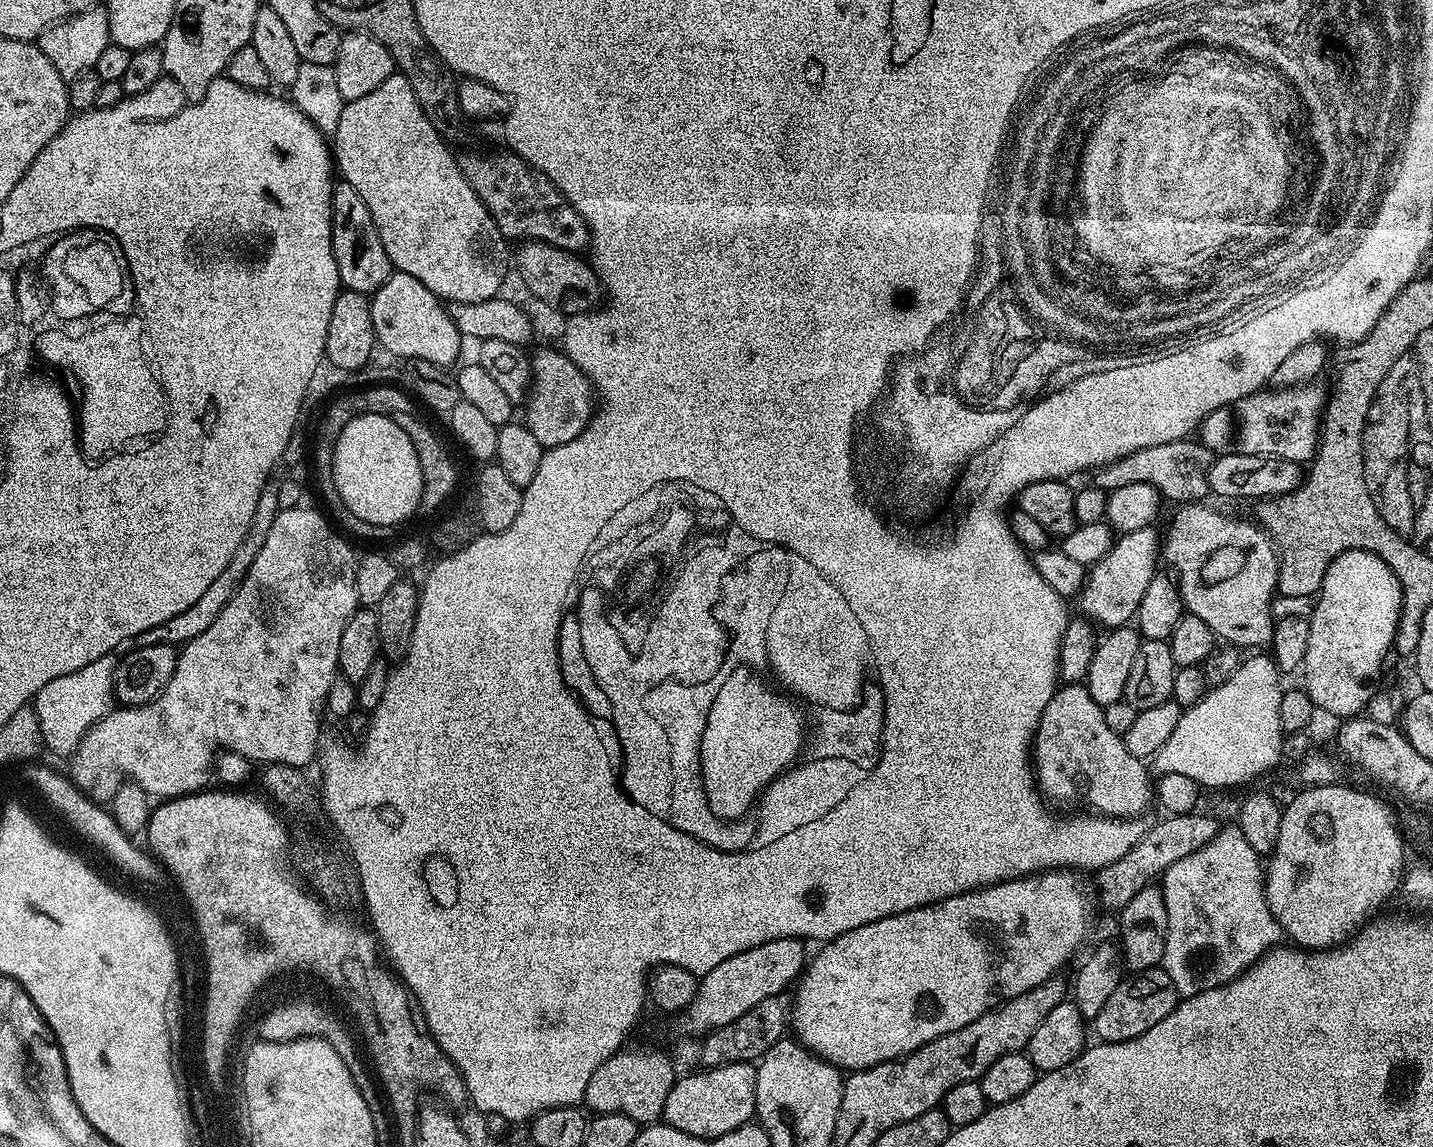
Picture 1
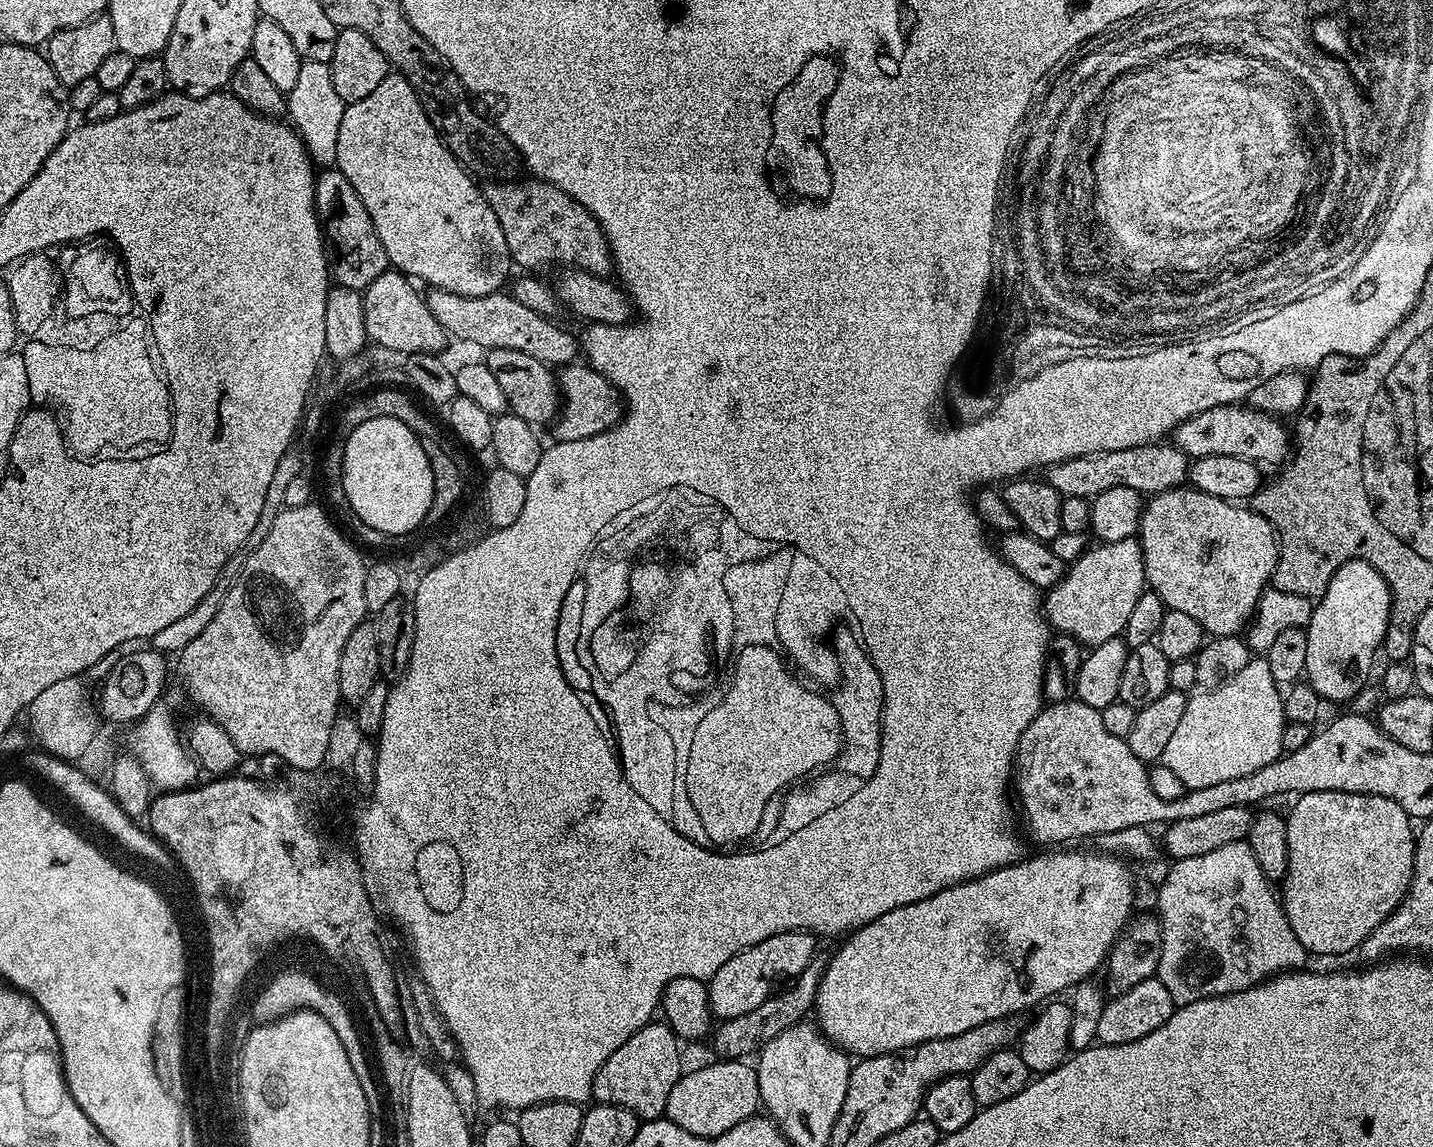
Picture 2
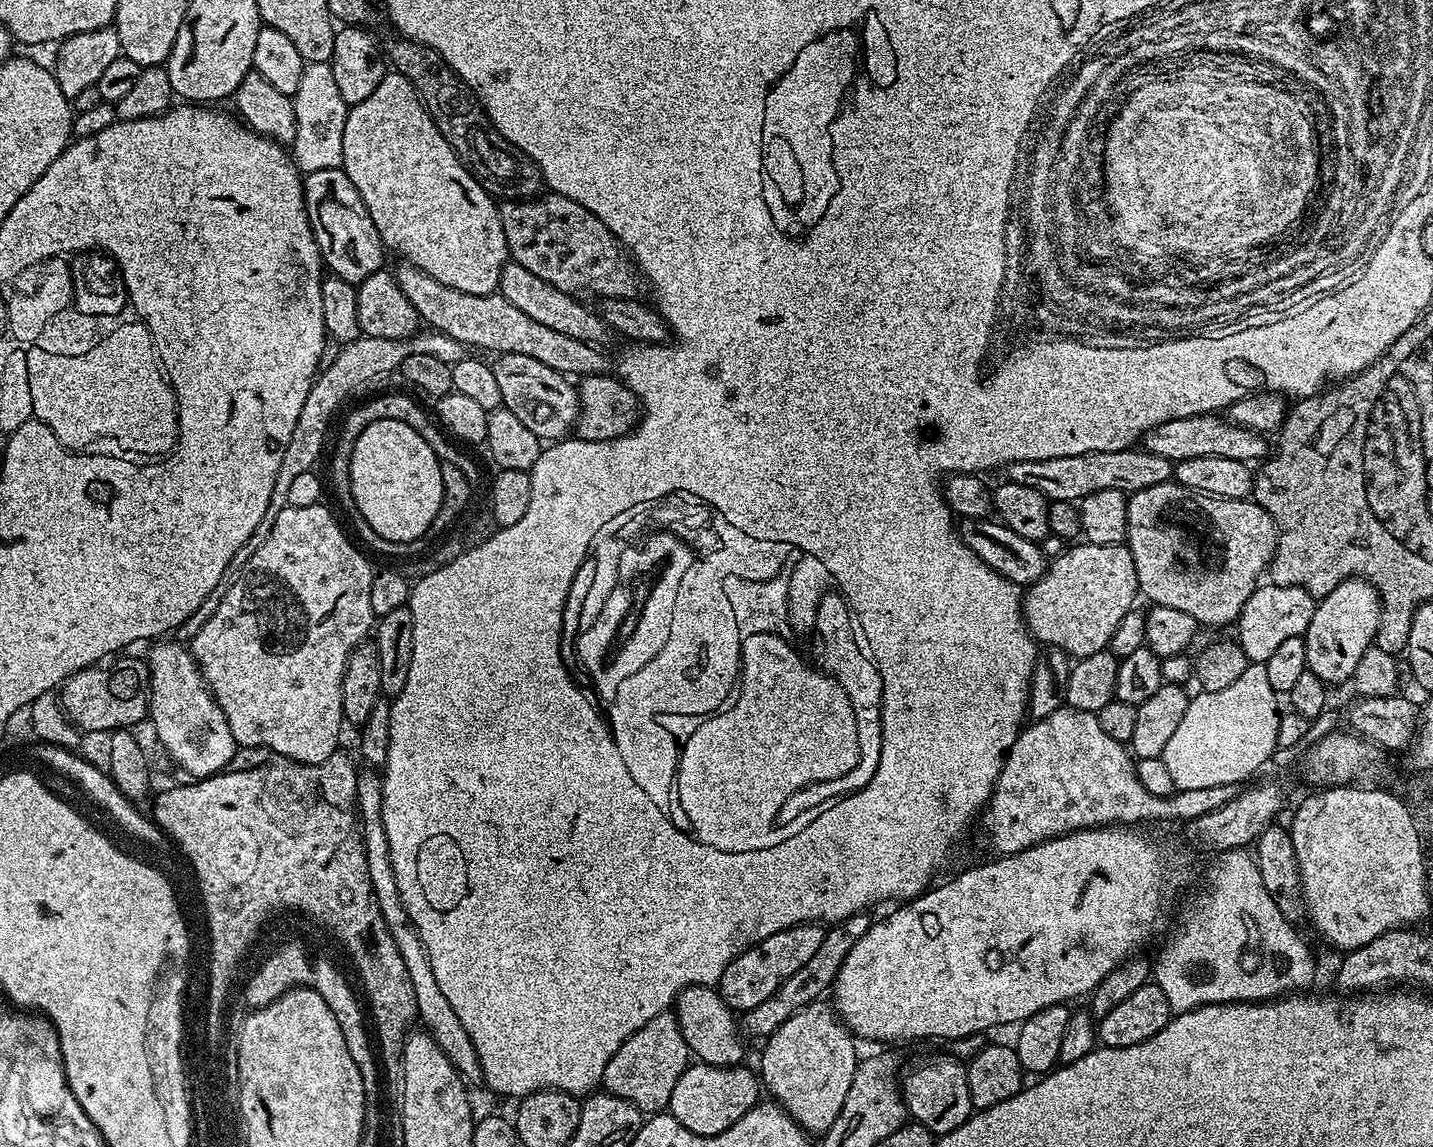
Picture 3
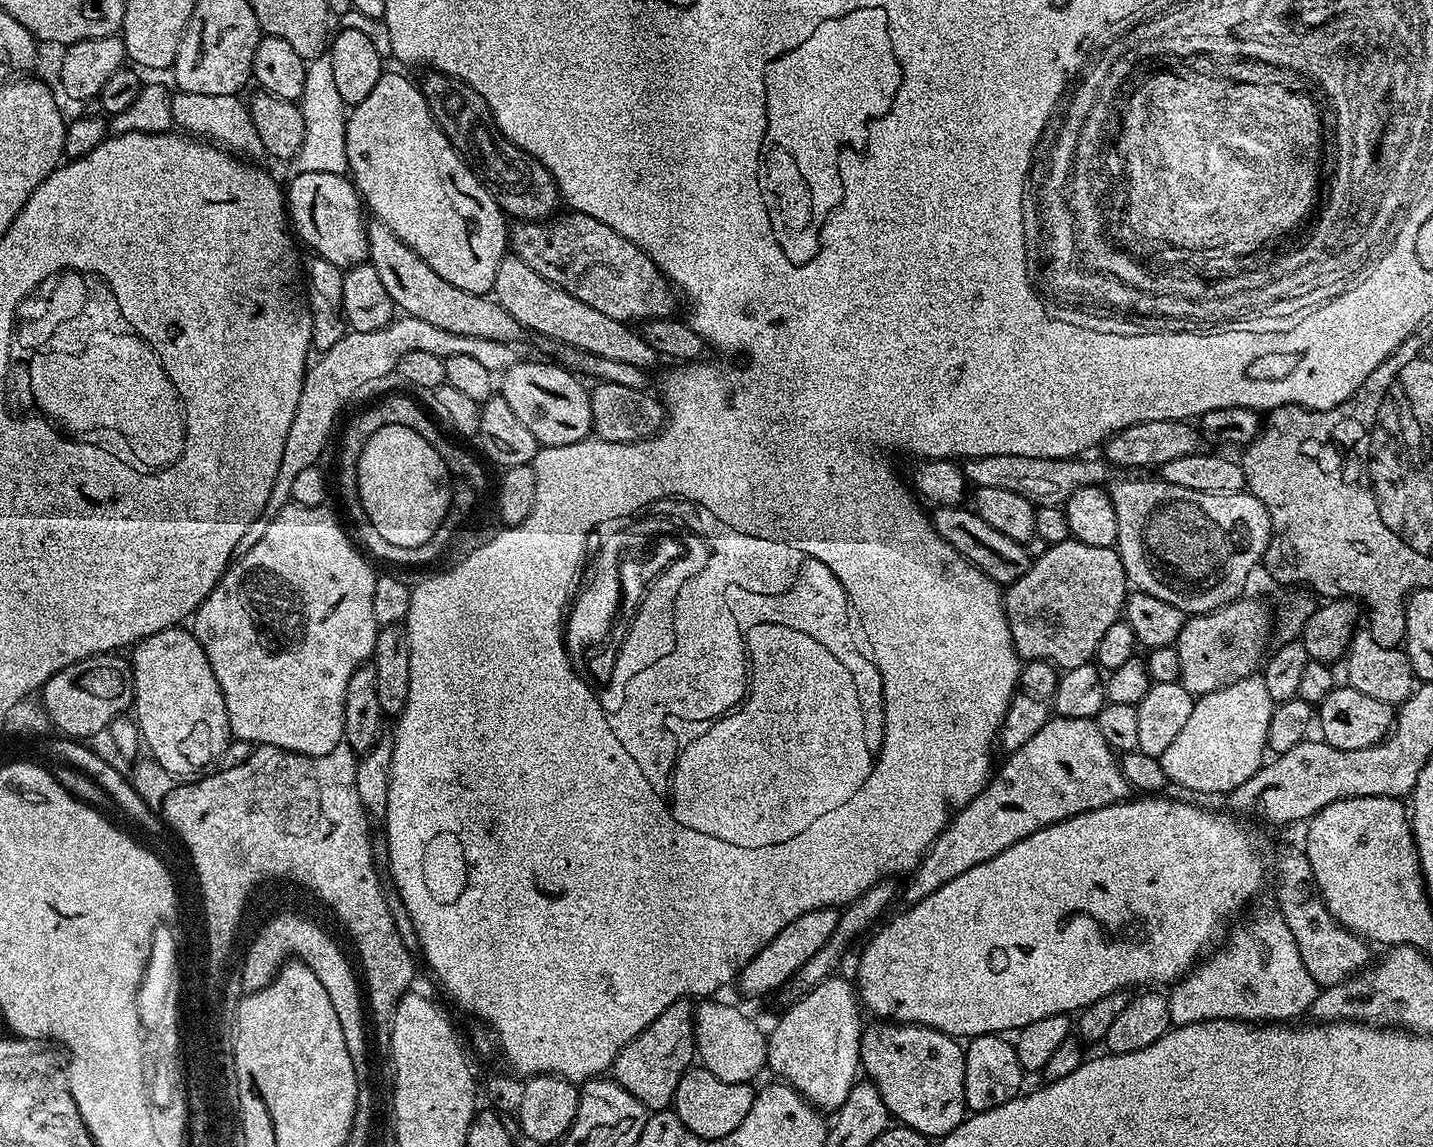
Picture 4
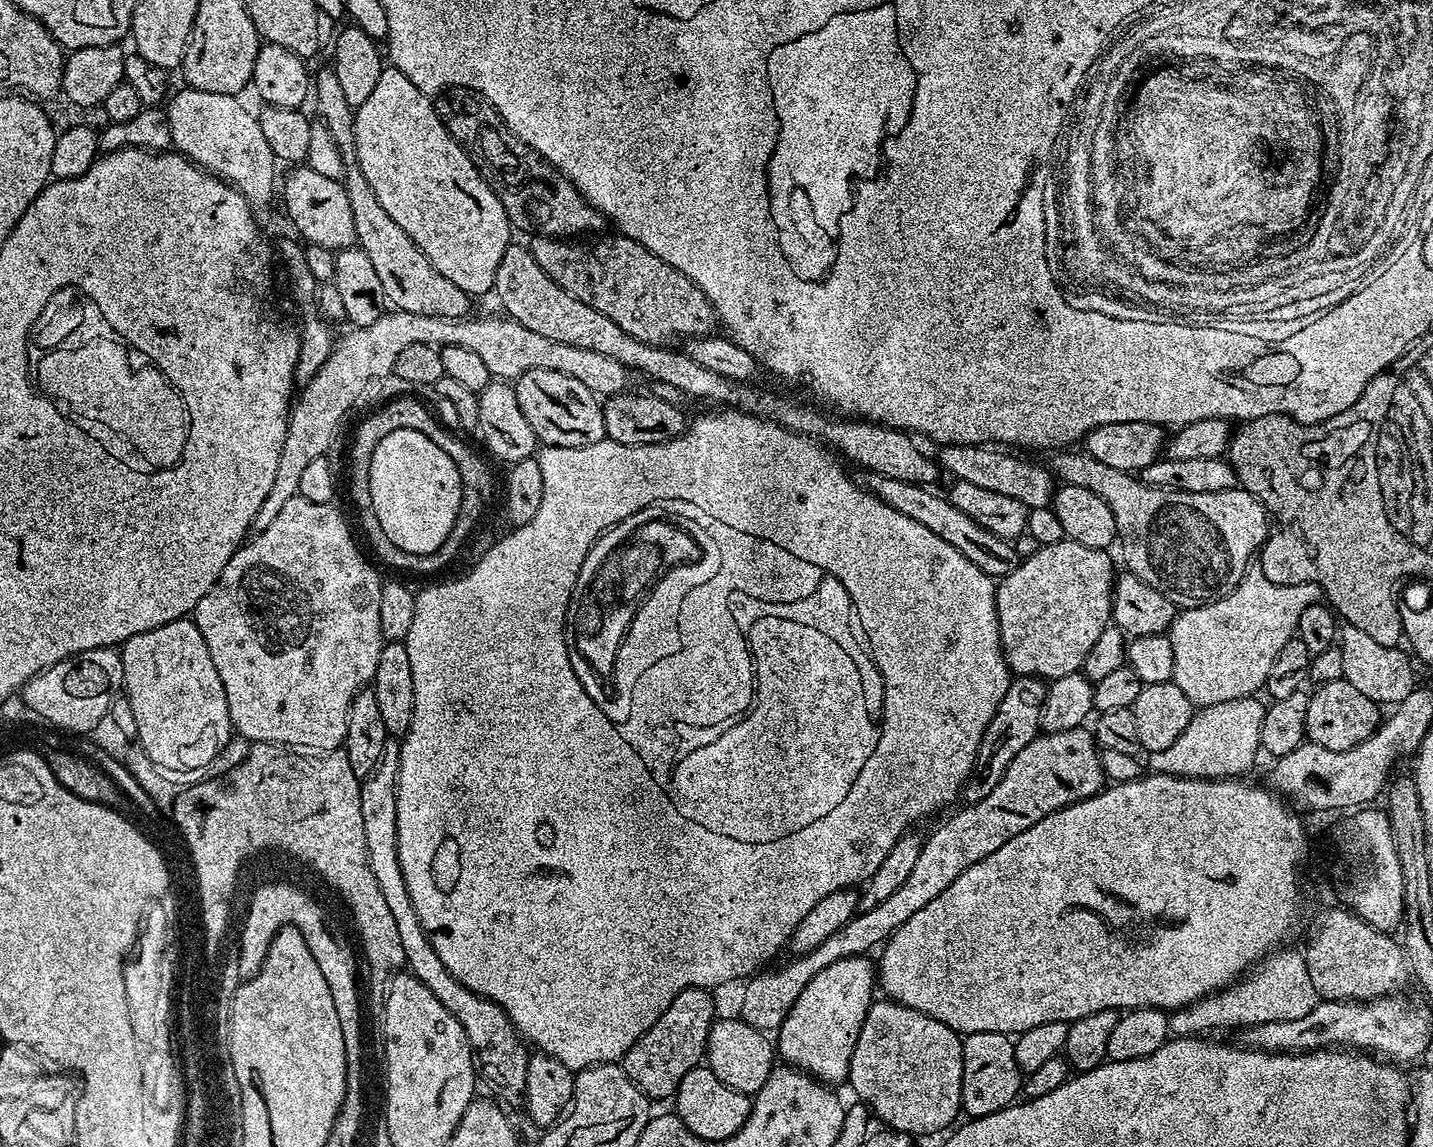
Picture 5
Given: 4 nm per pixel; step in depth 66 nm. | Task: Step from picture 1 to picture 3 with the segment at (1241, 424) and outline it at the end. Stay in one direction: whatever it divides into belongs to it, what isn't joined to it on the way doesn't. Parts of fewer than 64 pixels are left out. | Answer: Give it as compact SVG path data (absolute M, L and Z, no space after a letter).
M1205 414L1174 418L1170 422L1154 426L1144 433L1142 447L1146 452L1153 452L1173 462L1186 458L1234 458L1245 462L1260 462L1270 452L1269 441L1267 444L1264 440L1267 439L1261 433L1240 428L1219 415Z

